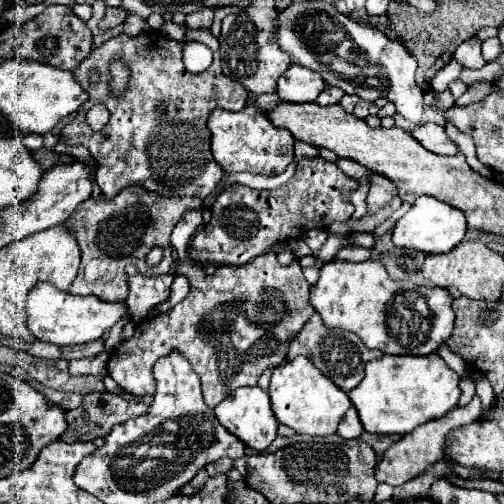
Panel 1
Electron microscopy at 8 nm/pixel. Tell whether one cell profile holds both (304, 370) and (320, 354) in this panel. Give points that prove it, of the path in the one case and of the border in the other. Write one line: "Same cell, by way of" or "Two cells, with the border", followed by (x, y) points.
Two cells, with the border (289, 360), (299, 356), (307, 357), (328, 379), (331, 379), (331, 382), (335, 383), (335, 386), (339, 387), (339, 390), (345, 391), (348, 394)

